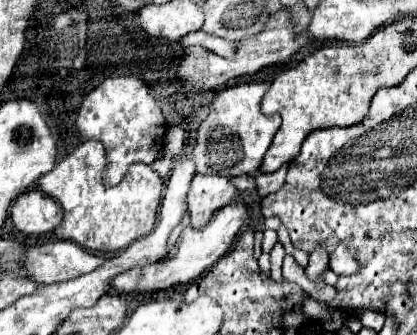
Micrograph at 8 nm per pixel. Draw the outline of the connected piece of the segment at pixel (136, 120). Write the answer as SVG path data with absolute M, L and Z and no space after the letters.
M132 76L106 78L100 86L96 86L82 102L76 124L78 124L76 126L78 132L84 138L94 138L104 144L110 164L110 170L106 172L104 180L110 186L122 180L128 164L132 162L152 164L154 158L158 156L158 134L160 134L160 150L162 150L162 140L166 132L166 120L156 100L150 96L146 84L140 78L132 78Z

